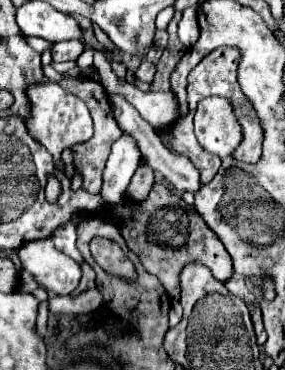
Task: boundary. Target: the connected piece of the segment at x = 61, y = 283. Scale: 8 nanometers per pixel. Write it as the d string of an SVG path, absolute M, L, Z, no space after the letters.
M51 239L31 241L17 251L21 267L35 277L39 287L55 295L69 295L81 279L81 265L59 251Z

